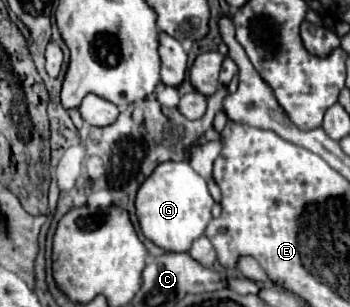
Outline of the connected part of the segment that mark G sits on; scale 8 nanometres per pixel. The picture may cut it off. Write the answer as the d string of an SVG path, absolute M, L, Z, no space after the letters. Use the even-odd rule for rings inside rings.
M186 160L158 164L158 168L154 168L154 172L140 184L140 188L136 192L136 202L134 202L142 234L150 242L160 246L162 250L174 252L174 254L176 252L188 252L192 242L204 234L208 222L212 220L212 204L214 204L214 200L212 200L212 196L208 192L206 180L198 172L194 172Z

